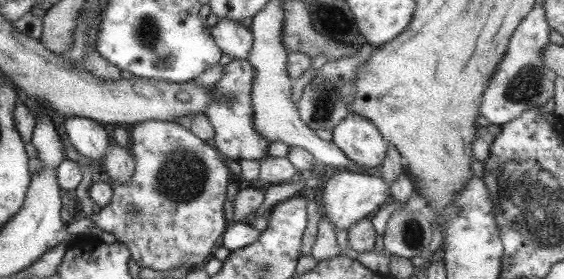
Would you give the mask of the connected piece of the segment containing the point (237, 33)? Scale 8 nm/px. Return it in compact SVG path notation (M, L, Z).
M228 18L211 19L210 34L222 54L233 59L246 59L252 46L252 33L240 21Z

